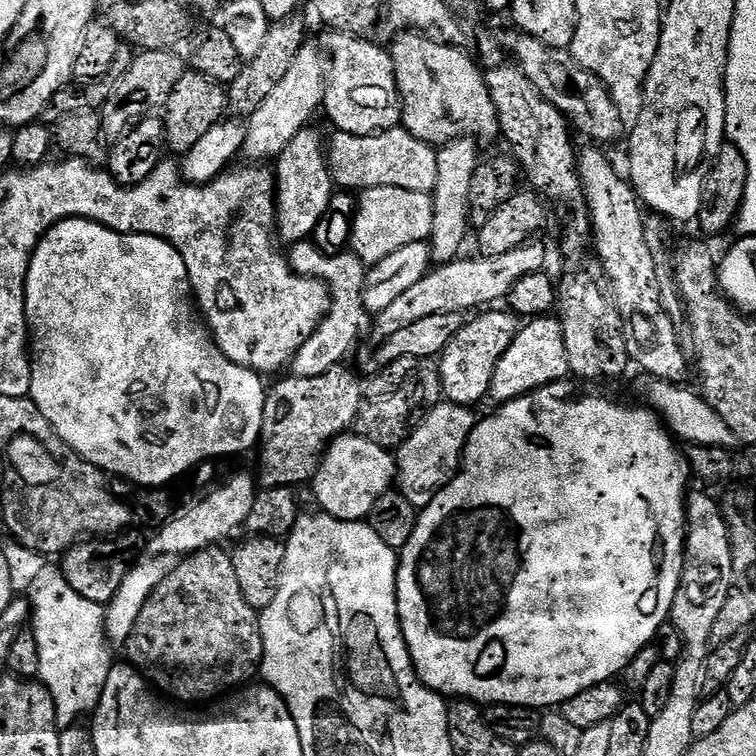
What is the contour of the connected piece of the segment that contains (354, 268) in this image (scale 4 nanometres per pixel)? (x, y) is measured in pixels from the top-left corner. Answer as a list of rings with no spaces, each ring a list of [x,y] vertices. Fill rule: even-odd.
[[[311,239],[300,240],[287,249],[288,265],[297,276],[309,276],[323,280],[328,285],[330,303],[324,320],[302,342],[296,351],[296,357],[290,362],[291,375],[302,378],[314,378],[314,374],[326,374],[326,370],[343,365],[348,351],[356,344],[360,336],[360,323],[366,319],[364,310],[364,277],[366,265],[356,257],[355,252],[343,250],[336,254],[324,253]]]

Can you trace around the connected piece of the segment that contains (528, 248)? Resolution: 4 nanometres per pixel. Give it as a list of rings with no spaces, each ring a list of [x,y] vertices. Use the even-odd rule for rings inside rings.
[[[536,243],[524,244],[510,250],[510,254],[477,255],[476,260],[457,258],[451,264],[433,267],[428,275],[422,278],[422,282],[410,286],[410,290],[405,290],[393,304],[386,306],[386,310],[375,317],[376,328],[381,332],[381,337],[390,337],[398,329],[418,322],[418,318],[430,318],[430,314],[464,314],[467,313],[467,308],[480,310],[485,306],[495,305],[492,304],[495,300],[503,301],[510,294],[510,290],[514,290],[514,282],[526,278],[526,274],[545,271],[544,259],[548,252]]]

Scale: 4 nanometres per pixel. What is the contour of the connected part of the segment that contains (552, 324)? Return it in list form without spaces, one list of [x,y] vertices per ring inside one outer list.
[[[555,315],[538,316],[529,319],[521,327],[519,334],[506,346],[498,366],[494,368],[494,378],[490,378],[487,399],[506,406],[511,400],[531,397],[533,392],[547,389],[549,384],[569,379],[566,342],[563,340],[563,326]]]

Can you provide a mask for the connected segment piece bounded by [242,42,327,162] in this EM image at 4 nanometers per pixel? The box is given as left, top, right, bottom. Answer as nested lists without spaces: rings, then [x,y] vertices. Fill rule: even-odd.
[[[305,42],[295,55],[285,78],[278,82],[277,89],[248,118],[243,155],[254,159],[251,160],[254,162],[263,161],[260,159],[268,156],[279,157],[282,150],[289,145],[290,139],[309,125],[309,119],[323,105],[326,84],[327,71],[323,51],[318,44],[316,46],[312,42]]]

